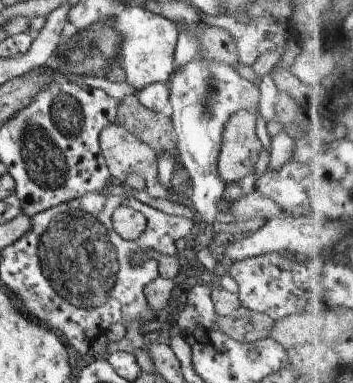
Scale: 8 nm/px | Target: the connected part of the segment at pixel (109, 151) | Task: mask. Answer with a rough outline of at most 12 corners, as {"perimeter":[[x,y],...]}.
{"perimeter":[[122,124],[100,147],[111,178],[140,174],[151,196],[172,198],[158,179],[158,154]]}

